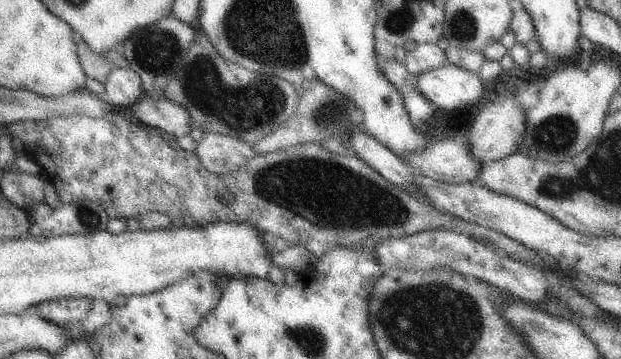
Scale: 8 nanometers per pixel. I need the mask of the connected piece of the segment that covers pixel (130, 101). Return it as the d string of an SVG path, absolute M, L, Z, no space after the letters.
M117 68L108 76L104 86L105 100L115 108L129 109L145 95L140 76L130 68Z

